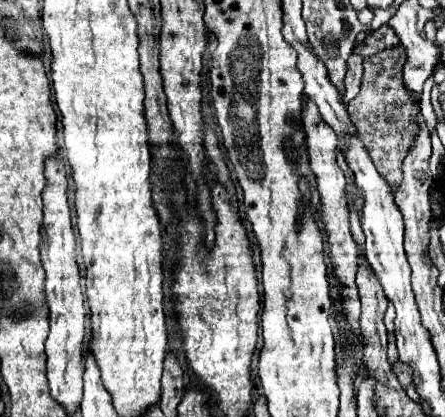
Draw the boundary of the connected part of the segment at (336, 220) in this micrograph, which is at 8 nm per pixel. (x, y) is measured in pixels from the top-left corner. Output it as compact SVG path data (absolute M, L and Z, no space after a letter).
M303 96L305 100L305 108L301 112L301 120L303 120L303 128L307 134L307 146L309 146L309 160L311 160L311 168L313 174L317 176L317 186L319 186L319 196L321 196L321 204L323 204L323 220L325 220L325 230L327 230L327 238L331 242L331 264L333 264L333 272L339 278L339 282L343 284L341 288L341 298L343 298L343 310L347 314L347 322L349 322L349 330L353 336L359 336L359 296L357 296L357 286L355 286L355 274L357 274L357 244L351 238L349 232L349 210L345 206L345 174L337 164L335 152L337 152L337 134L333 134L333 130L329 130L329 126L325 126L325 122L321 122L321 114L317 110L317 104Z

